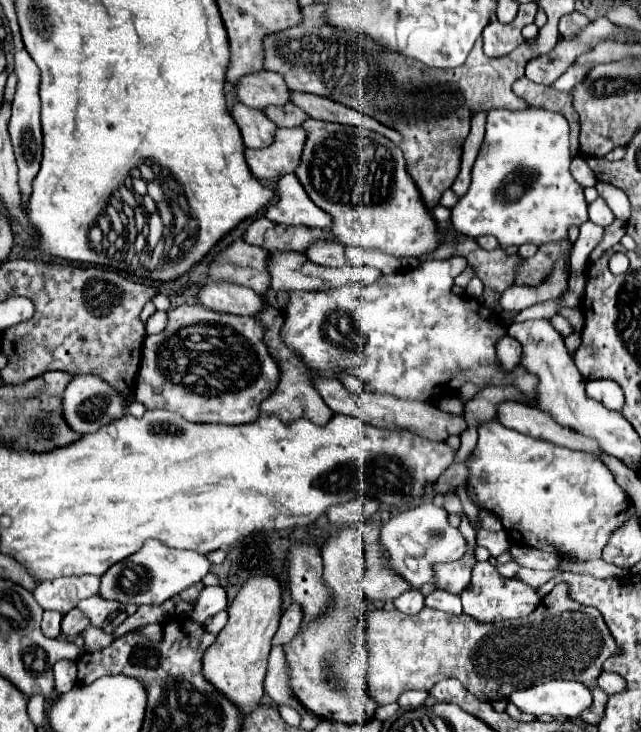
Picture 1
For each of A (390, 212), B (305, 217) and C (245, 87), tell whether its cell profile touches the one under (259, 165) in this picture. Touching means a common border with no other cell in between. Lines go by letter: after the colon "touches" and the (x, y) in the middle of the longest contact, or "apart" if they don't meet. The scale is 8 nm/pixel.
A: touches (303, 148)
B: touches (285, 174)
C: apart

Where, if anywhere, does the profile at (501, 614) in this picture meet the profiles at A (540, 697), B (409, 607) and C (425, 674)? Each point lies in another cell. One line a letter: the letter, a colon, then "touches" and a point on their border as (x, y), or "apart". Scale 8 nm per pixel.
A: apart
B: apart
C: touches (501, 621)

